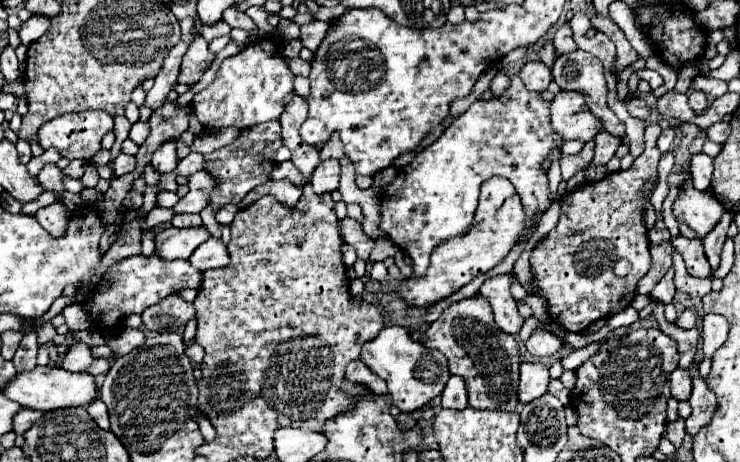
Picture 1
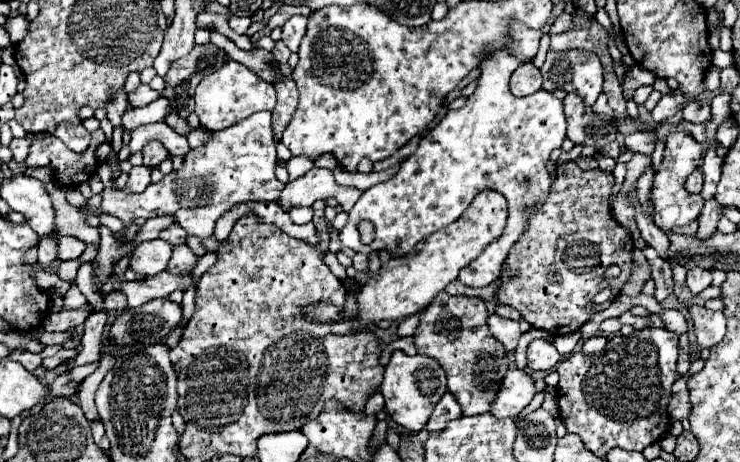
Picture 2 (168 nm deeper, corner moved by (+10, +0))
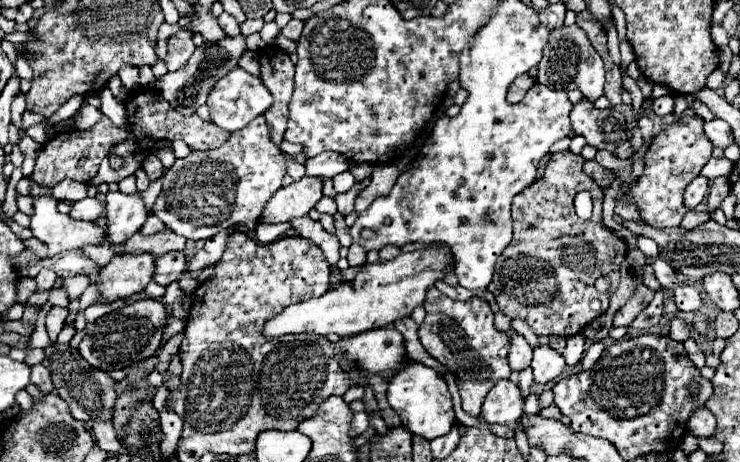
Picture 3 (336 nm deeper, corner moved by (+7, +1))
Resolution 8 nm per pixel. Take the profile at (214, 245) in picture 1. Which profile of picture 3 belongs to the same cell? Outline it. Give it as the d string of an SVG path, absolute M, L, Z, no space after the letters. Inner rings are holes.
M171 251L171 253L157 257L155 265L157 265L157 271L155 271L153 281L157 281L159 285L165 287L165 285L173 283L187 269L187 259L185 259L183 251Z

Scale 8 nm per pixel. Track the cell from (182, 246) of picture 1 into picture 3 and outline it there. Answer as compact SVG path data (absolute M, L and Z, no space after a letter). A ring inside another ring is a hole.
M151 253L115 255L99 273L99 291L103 303L127 299L141 293L155 275L155 257Z

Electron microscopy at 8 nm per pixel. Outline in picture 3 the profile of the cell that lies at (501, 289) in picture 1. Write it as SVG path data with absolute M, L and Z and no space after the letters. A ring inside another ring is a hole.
M509 331L507 337L509 337L509 343L511 343L509 355L507 355L511 369L521 371L521 369L529 367L529 363L531 363L531 347L529 347L529 343L517 331Z

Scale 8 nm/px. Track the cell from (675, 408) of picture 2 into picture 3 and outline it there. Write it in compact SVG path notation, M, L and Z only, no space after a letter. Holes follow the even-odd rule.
M697 407L691 411L689 417L689 431L693 435L701 435L701 437L709 437L715 431L715 417L707 407Z

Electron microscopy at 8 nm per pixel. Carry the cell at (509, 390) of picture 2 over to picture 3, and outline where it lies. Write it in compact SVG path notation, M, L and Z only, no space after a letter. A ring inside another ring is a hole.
M501 379L487 393L481 409L481 417L491 425L499 423L499 425L515 427L523 415L523 405L525 405L525 397L521 395L521 389L513 381Z

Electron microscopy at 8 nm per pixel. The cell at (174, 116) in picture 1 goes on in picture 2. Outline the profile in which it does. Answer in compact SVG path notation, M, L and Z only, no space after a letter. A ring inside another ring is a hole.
M156 140L148 142L148 144L144 146L142 154L144 154L144 162L142 162L142 164L144 164L144 166L152 166L152 168L158 168L160 162L168 158L168 150L166 150L160 142L156 142Z

